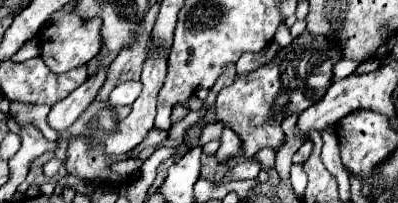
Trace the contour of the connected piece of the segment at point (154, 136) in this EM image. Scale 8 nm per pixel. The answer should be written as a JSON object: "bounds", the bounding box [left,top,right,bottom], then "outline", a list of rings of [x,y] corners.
{"bounds":[131,128,167,156],"outline":[[[153,128],[149,134],[147,134],[147,138],[145,138],[145,142],[139,146],[139,148],[135,148],[135,150],[131,150],[133,152],[133,156],[137,156],[141,150],[145,150],[145,148],[149,148],[149,146],[159,146],[163,140],[165,140],[165,136],[167,136],[167,132],[163,132],[163,130],[157,130],[157,128]]]}

